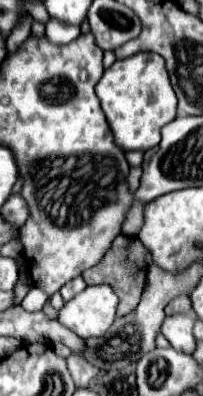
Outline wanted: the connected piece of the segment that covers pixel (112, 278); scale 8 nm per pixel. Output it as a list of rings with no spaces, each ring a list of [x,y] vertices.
[[[120,234],[112,242],[112,248],[102,258],[102,262],[88,268],[82,274],[88,284],[108,284],[118,294],[120,302],[118,302],[118,308],[116,308],[116,316],[124,316],[124,314],[132,312],[140,302],[142,290],[144,290],[144,284],[146,284],[146,252],[148,250],[144,248],[144,244],[136,236]]]

